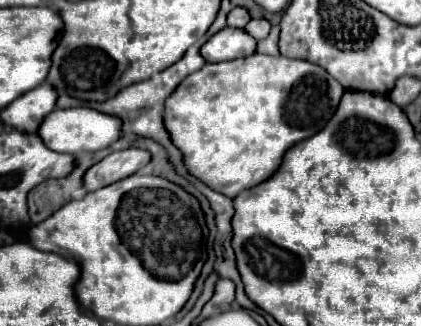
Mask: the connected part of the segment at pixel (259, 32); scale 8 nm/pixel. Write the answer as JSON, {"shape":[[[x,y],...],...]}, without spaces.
{"shape":[[[251,20],[251,22],[245,26],[245,32],[247,32],[249,36],[253,36],[255,40],[267,38],[269,30],[271,30],[271,24],[269,24],[267,20]]]}

